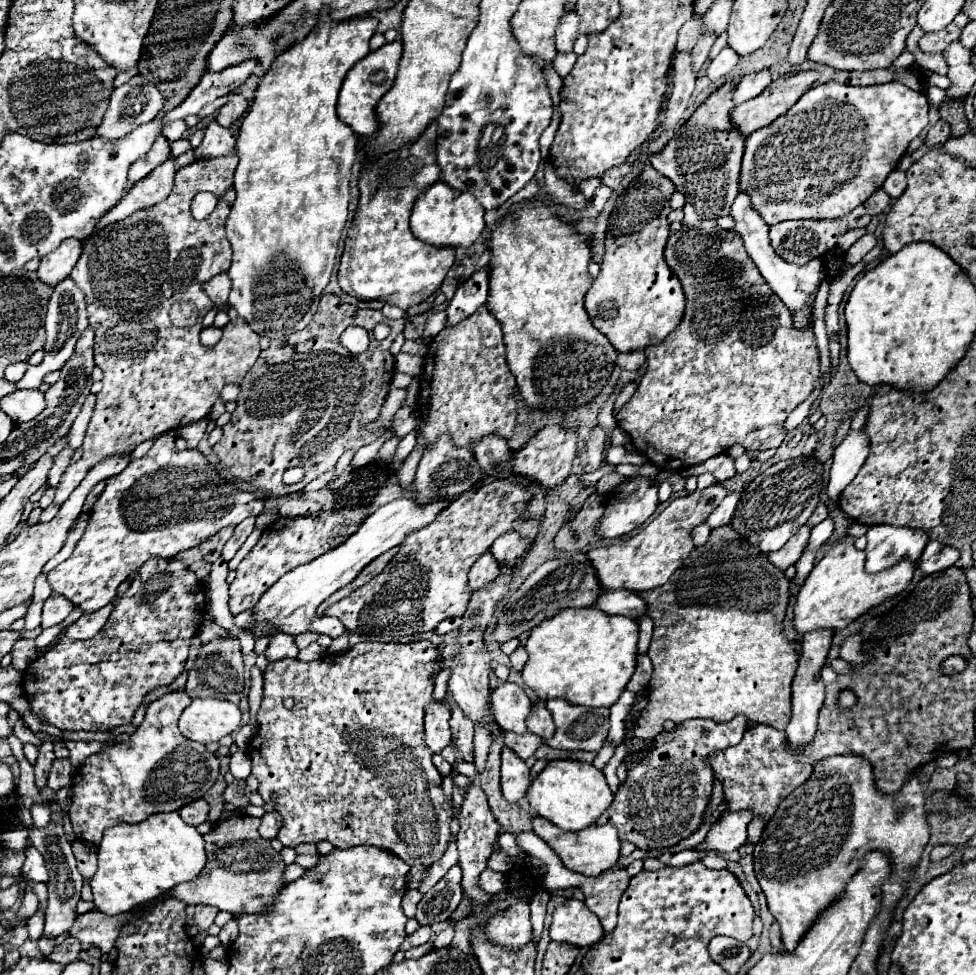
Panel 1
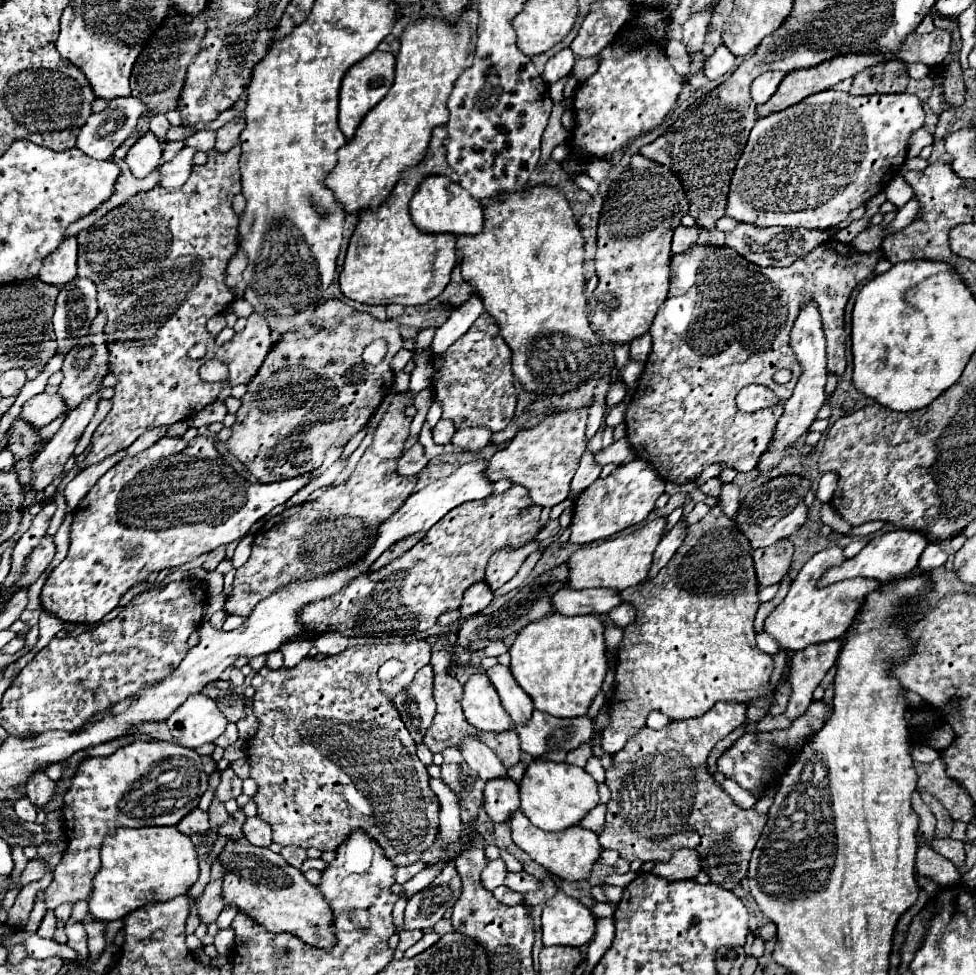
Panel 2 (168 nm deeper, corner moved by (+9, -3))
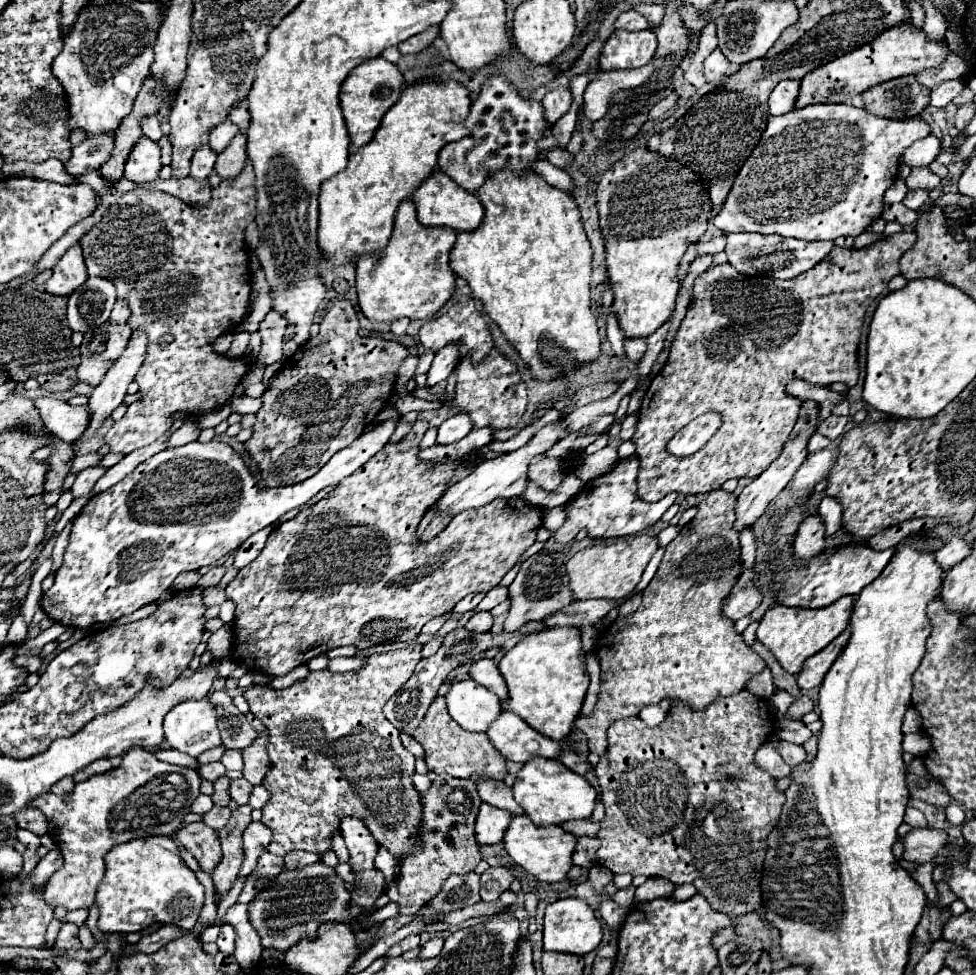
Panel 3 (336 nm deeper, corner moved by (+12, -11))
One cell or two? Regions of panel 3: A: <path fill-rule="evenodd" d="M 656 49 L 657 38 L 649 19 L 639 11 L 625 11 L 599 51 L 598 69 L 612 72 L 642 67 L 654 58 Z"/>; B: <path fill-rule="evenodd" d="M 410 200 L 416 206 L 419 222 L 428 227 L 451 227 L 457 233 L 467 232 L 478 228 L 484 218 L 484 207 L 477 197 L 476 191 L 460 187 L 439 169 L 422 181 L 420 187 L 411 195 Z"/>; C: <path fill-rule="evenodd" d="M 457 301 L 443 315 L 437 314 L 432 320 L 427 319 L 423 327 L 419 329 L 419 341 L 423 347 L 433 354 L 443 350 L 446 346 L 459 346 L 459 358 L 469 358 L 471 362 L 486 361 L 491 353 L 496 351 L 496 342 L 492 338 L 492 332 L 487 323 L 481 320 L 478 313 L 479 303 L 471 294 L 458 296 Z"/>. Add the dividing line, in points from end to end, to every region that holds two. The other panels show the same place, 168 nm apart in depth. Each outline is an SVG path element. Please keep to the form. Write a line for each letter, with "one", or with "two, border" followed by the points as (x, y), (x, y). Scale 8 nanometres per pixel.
A: two, border (651, 28), (637, 31), (623, 28), (615, 29)
B: one
C: one

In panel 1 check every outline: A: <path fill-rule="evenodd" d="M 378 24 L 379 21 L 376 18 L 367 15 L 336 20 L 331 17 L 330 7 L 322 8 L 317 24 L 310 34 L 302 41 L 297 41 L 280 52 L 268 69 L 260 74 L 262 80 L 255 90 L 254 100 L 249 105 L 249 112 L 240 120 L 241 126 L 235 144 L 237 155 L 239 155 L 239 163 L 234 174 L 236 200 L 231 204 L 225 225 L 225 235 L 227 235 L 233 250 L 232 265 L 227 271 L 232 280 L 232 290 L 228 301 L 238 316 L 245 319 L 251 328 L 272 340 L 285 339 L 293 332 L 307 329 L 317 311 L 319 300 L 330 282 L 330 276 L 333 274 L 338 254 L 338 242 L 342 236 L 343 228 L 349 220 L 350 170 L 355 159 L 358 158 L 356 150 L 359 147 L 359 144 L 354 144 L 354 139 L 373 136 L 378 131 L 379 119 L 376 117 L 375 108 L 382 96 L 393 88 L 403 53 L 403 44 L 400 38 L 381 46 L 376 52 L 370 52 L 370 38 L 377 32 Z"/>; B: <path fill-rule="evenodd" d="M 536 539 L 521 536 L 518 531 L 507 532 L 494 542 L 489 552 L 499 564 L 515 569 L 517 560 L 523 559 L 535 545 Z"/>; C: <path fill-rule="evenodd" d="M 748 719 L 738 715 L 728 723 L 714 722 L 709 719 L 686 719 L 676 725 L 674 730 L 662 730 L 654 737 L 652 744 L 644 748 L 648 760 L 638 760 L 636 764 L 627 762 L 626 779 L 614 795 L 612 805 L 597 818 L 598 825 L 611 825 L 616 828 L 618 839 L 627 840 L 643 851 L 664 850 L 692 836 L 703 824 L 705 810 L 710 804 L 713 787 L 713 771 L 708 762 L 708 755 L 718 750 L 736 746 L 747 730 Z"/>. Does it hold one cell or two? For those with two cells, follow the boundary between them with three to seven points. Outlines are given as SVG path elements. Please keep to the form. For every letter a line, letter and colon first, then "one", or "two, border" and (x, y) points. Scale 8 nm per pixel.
A: two, border (370, 52), (362, 57), (344, 76), (336, 101), (337, 116), (352, 130), (356, 137)
B: one
C: one

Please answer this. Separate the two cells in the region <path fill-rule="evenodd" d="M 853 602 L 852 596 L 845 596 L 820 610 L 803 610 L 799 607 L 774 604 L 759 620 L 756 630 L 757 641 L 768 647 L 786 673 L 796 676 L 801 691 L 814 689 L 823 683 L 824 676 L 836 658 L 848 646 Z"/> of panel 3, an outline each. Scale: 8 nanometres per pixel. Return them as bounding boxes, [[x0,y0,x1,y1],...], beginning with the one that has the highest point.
[[756,596,853,676],[796,627,851,691]]

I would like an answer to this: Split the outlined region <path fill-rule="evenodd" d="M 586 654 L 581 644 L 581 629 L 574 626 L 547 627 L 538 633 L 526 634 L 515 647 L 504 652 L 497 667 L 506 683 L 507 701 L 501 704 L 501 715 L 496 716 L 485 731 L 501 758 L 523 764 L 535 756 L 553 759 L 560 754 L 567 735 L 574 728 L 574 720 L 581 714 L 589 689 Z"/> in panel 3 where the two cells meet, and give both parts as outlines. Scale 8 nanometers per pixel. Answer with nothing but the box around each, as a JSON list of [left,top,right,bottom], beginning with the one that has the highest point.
[[497,627,590,743],[485,711,563,763]]

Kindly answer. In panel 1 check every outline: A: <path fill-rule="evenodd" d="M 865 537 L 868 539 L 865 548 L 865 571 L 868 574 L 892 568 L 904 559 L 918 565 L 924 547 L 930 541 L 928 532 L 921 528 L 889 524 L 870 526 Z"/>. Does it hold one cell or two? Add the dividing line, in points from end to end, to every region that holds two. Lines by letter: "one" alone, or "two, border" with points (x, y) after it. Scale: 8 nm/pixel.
A: one

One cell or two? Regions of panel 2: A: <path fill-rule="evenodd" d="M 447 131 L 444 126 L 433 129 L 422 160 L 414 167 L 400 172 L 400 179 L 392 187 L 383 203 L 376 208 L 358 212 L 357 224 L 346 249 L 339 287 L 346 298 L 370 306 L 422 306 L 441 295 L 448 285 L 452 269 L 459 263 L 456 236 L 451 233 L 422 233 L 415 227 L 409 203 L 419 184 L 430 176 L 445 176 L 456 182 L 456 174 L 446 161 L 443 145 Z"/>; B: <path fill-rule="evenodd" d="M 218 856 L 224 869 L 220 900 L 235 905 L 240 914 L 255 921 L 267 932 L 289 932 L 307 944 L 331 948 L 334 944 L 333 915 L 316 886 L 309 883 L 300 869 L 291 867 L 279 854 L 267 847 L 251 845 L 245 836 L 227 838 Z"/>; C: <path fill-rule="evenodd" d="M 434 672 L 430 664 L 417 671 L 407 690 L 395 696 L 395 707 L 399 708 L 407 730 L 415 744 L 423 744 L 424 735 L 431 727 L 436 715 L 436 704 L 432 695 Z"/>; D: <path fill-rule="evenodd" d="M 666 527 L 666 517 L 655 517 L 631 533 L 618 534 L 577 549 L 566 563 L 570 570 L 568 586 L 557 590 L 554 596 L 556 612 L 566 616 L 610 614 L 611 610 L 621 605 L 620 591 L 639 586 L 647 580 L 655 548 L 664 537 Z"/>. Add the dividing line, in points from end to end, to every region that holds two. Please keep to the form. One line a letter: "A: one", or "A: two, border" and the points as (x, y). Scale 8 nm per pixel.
A: one
B: one
C: one
D: two, border (568, 586), (576, 589), (603, 587), (618, 592)

